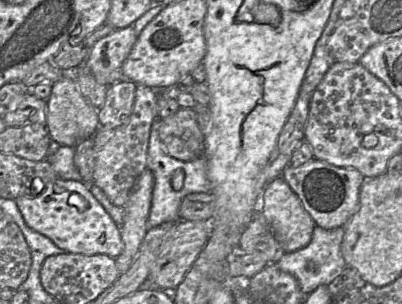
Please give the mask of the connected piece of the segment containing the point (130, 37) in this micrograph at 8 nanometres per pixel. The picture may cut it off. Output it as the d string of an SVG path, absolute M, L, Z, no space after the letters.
M130 26L114 30L93 45L85 64L98 83L110 86L119 80L127 80L123 78L122 65L137 38Z

